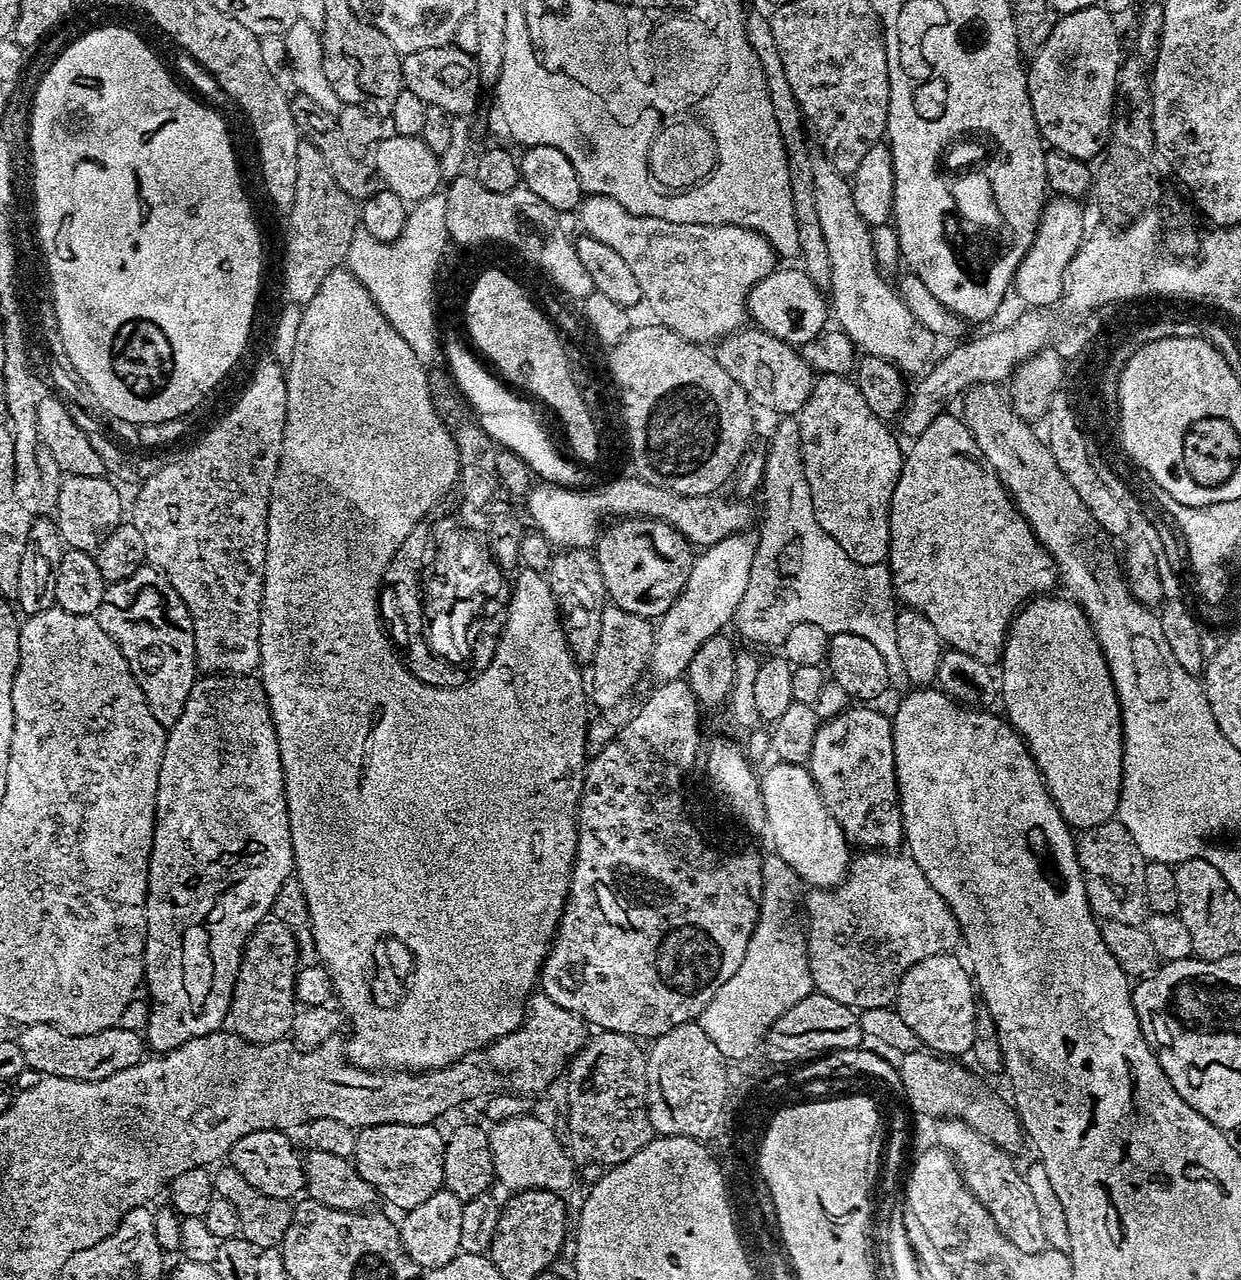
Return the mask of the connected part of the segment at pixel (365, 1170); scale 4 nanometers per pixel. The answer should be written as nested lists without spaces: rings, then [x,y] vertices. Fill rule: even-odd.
[[[435,1123],[419,1124],[379,1124],[369,1128],[361,1128],[356,1133],[356,1155],[354,1163],[358,1174],[374,1186],[377,1197],[381,1201],[389,1200],[399,1210],[407,1210],[426,1202],[436,1192],[444,1188],[444,1141],[445,1133],[436,1129]]]

